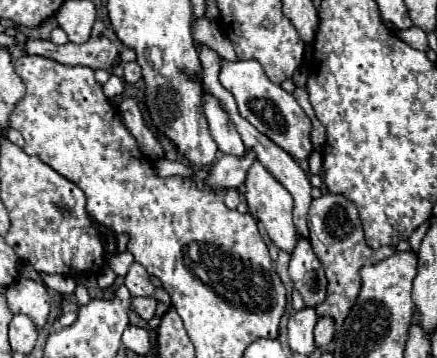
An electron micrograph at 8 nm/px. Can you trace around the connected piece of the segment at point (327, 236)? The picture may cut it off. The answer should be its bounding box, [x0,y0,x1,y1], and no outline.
[309,193,397,325]

